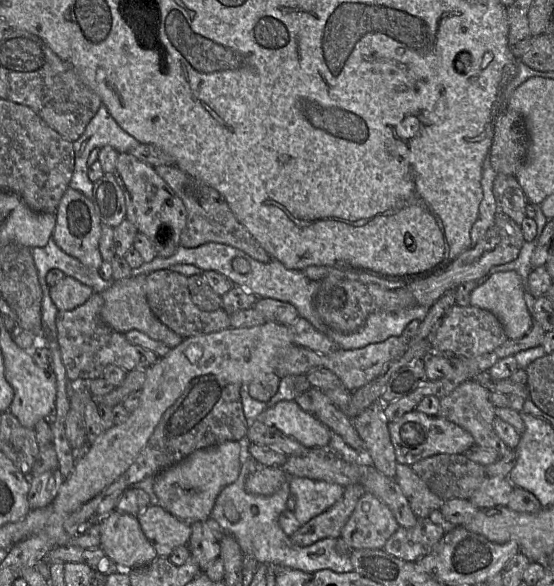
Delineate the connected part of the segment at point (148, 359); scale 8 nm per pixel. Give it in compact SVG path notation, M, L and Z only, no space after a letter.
M94 292L81 306L70 311L59 311L56 316L56 338L67 377L72 383L85 383L101 378L108 365L122 367L126 372L148 369L158 359L156 353L129 343L124 334L110 328L101 318L103 298Z

